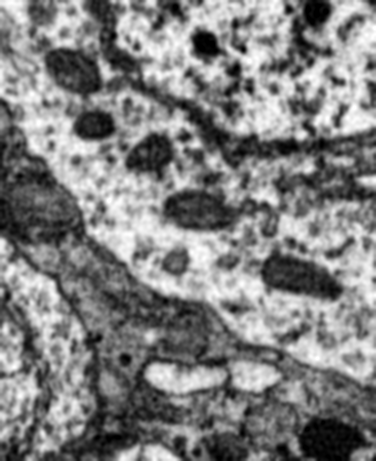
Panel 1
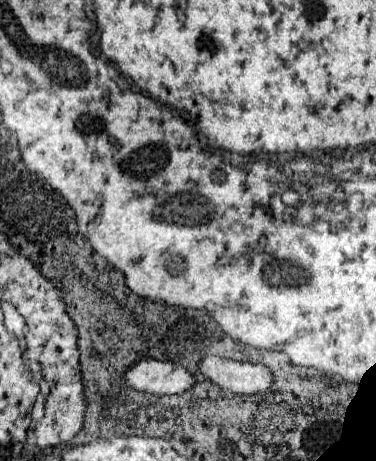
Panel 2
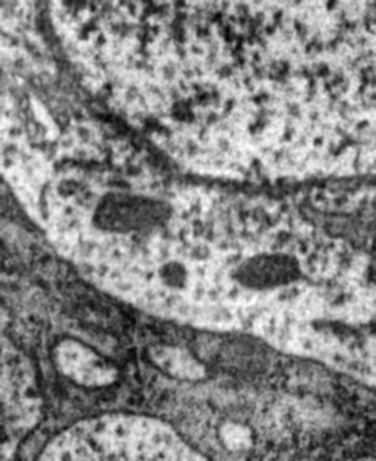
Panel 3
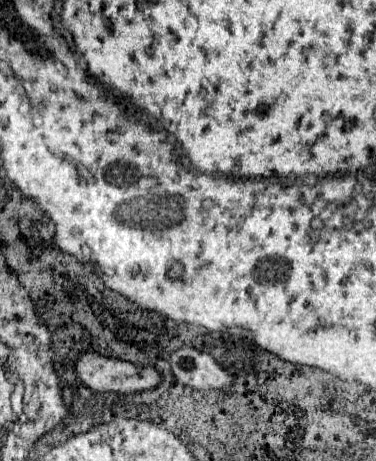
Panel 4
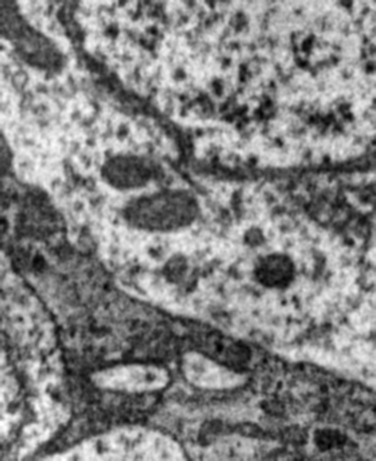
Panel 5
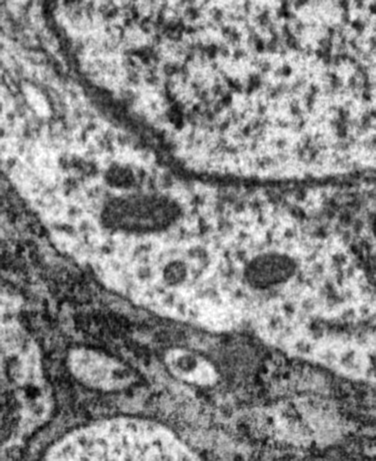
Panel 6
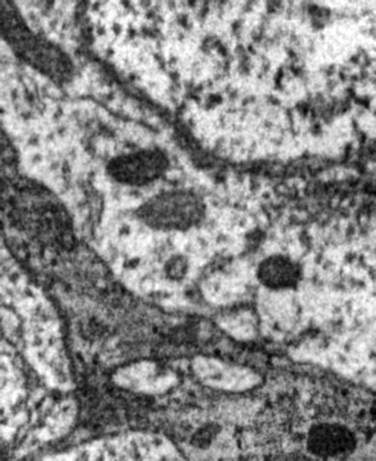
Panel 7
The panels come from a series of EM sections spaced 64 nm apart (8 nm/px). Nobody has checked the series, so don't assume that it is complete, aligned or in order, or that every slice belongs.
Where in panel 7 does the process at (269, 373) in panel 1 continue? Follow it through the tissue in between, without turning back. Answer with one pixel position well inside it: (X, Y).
(212, 373)

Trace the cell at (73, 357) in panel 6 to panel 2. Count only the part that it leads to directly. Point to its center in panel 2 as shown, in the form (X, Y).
(154, 377)

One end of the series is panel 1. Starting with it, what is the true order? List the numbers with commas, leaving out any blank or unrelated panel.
1, 2, 7, 5, 4, 6, 3

